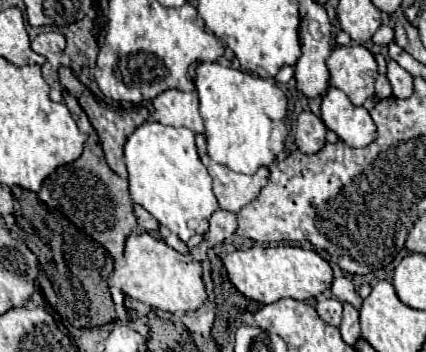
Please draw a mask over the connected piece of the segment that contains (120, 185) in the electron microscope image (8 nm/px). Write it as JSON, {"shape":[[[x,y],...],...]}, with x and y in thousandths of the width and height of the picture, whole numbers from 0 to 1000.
{"shape":[[[155,256],[146,261],[146,273],[150,273],[150,295],[160,301],[169,335],[178,341],[183,364],[207,386],[207,398],[202,398],[197,432],[183,455],[131,477],[103,511],[99,540],[89,545],[89,563],[108,585],[131,591],[146,608],[155,608],[183,648],[197,648],[197,659],[207,659],[207,670],[216,670],[230,693],[239,693],[254,716],[263,716],[263,727],[272,727],[272,739],[282,739],[286,716],[291,716],[291,688],[305,670],[305,659],[319,648],[319,614],[310,602],[310,568],[300,551],[300,511],[282,506],[249,466],[225,369],[207,347],[207,330],[188,307],[183,284],[169,267],[160,267]]]}

